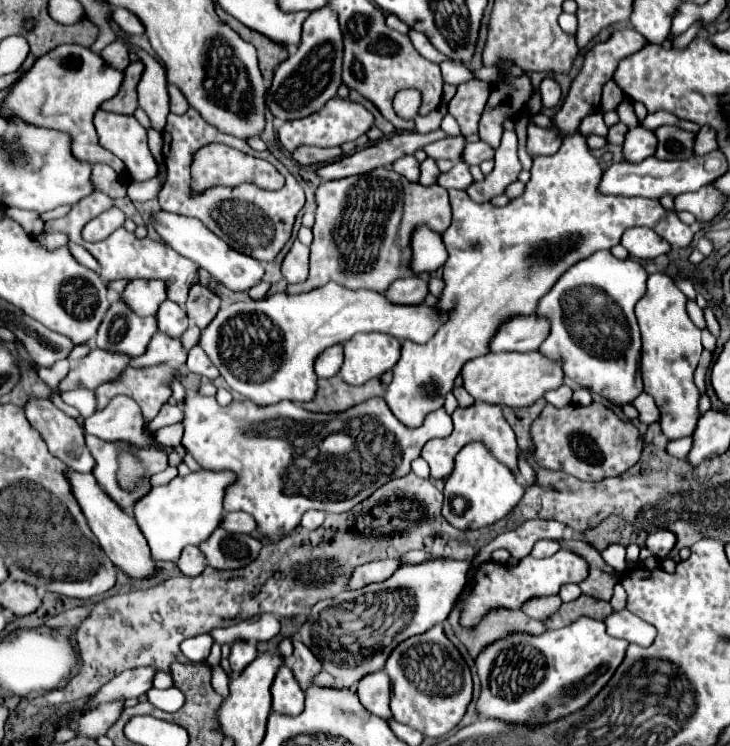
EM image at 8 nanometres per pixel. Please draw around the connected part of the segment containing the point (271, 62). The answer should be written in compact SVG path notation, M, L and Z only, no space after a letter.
M215 5L215 11L217 11L217 15L219 15L233 31L237 31L245 41L249 41L249 43L255 45L255 49L257 49L257 53L259 53L259 69L261 69L263 77L269 81L269 79L273 77L275 67L279 65L279 61L283 61L283 59L289 55L289 51L287 51L283 45L271 41L269 37L265 37L265 35L261 35L261 33L257 33L257 31L245 27L241 21L237 21L237 19L231 17L229 13L225 13L219 5Z

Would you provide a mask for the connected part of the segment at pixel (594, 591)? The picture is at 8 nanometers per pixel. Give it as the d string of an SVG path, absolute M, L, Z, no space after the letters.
M589 567L589 575L587 575L585 581L579 583L579 587L581 587L581 591L583 591L585 595L591 595L591 597L609 601L609 599L613 597L613 585L615 585L615 583L617 583L617 581L611 579L609 575L601 573L599 569Z

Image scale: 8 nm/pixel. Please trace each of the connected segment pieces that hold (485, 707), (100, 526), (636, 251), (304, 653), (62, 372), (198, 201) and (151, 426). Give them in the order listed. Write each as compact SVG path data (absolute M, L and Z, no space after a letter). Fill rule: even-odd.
M579 617L575 623L563 629L545 631L541 635L515 631L503 639L489 643L475 659L483 687L477 701L477 711L485 717L499 717L511 723L531 723L531 725L565 717L567 713L573 713L575 709L587 705L605 687L605 683L613 677L615 669L621 665L625 649L627 641L609 637L605 633L605 623L591 617Z
M71 471L67 473L67 481L71 485L71 493L77 499L81 511L87 517L87 523L93 531L93 535L97 537L99 545L103 547L103 551L107 553L107 557L115 563L115 567L123 569L129 577L133 579L141 579L141 577L151 577L155 563L149 557L149 545L143 537L143 533L139 531L139 527L135 525L135 519L131 517L131 513L123 511L97 483L97 479L93 477L93 473L77 473Z
M629 227L623 233L621 245L631 253L631 257L639 259L653 259L671 249L671 245L649 227Z
M295 635L293 637L293 675L295 679L299 681L299 685L305 689L313 675L317 675L321 671L321 665L319 665L319 659L311 653L311 649L307 645L303 645L303 641Z
M63 359L63 361L57 361L53 367L39 367L39 369L37 369L37 375L39 375L49 387L55 387L55 389L57 389L59 381L69 373L69 369L71 369L69 361Z
M187 109L183 115L169 113L167 125L163 129L163 159L167 165L167 183L159 191L159 205L163 211L179 213L187 217L201 219L213 233L217 233L223 241L227 241L233 249L255 257L257 261L273 261L283 245L289 241L293 231L293 221L305 203L305 195L297 179L287 171L287 167L271 153L271 151L253 151L243 139L217 131L213 125L207 125L195 109ZM207 143L225 143L229 147L241 149L253 157L267 159L275 165L275 169L285 177L285 187L279 191L265 191L255 185L237 185L237 187L213 187L203 195L189 193L189 165L193 153Z
M167 403L167 405L163 405L163 409L157 413L157 417L147 423L147 429L149 429L151 433L155 433L157 429L161 429L161 427L165 427L165 425L173 425L173 423L181 421L183 417L183 411L181 411L177 405L169 405L169 403Z

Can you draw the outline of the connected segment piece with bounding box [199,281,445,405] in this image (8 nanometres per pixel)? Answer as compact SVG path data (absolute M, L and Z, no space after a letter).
M331 281L323 287L311 289L309 293L297 293L297 295L273 293L259 301L251 299L251 301L237 301L225 305L219 309L217 317L207 325L207 329L201 331L199 347L219 369L227 385L233 391L245 395L247 399L253 399L259 405L273 405L283 399L299 403L299 401L311 401L311 397L315 397L317 377L313 371L313 363L317 355L323 353L329 345L343 343L351 339L355 333L371 333L371 331L389 333L397 339L411 339L415 343L425 343L435 333L435 329L439 329L443 321L445 317L437 315L433 307L393 305L377 291L367 291L367 289L351 291Z

